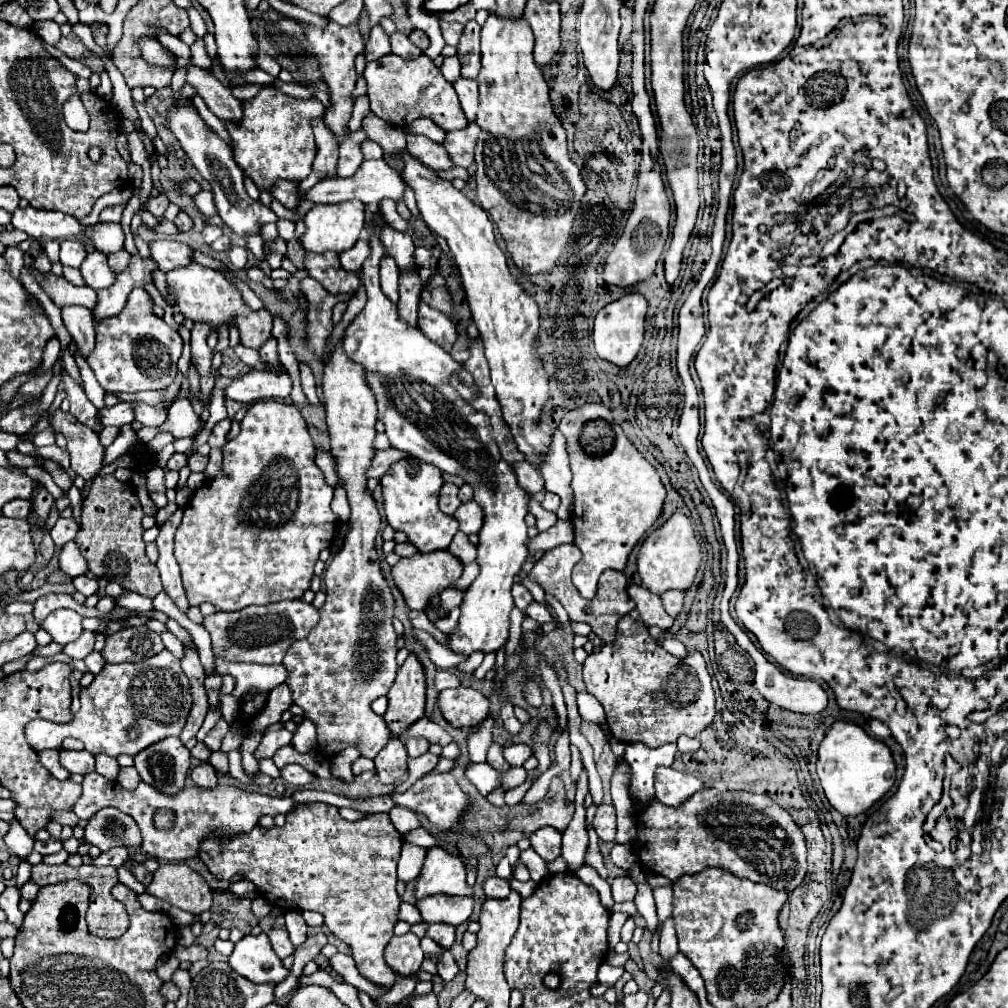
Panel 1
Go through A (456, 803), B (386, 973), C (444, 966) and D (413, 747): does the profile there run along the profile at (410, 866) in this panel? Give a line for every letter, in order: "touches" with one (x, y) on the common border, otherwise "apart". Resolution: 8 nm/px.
A: apart
B: touches (398, 860)
C: apart
D: apart

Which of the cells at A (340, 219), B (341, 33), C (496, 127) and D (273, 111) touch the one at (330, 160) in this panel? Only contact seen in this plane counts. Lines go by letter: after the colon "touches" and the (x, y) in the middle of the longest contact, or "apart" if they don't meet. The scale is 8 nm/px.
A: apart
B: touches (329, 128)
C: apart
D: touches (314, 139)

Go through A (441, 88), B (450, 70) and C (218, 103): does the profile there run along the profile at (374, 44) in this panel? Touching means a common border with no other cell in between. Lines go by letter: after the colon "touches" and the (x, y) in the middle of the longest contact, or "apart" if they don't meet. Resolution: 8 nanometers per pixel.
A: touches (380, 58)
B: apart
C: apart

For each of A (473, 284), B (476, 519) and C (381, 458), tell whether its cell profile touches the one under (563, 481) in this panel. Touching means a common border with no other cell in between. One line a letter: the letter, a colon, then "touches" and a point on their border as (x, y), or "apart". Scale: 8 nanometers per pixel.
A: touches (546, 454)
B: apart
C: apart

